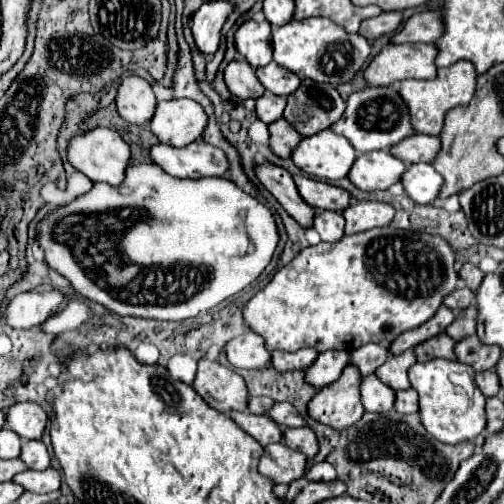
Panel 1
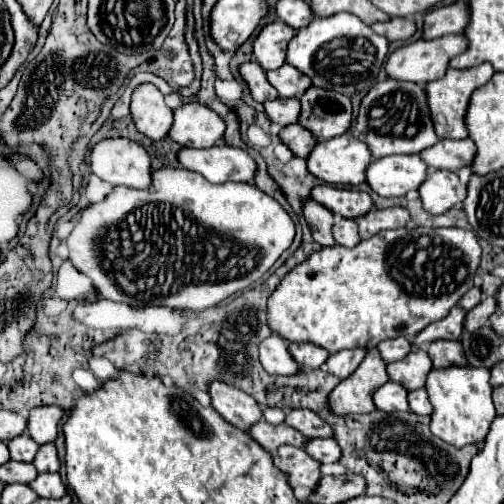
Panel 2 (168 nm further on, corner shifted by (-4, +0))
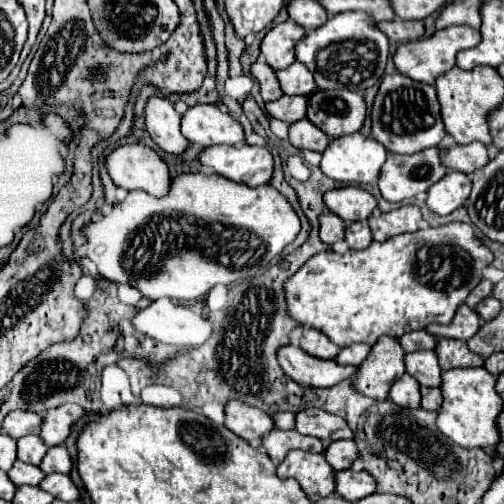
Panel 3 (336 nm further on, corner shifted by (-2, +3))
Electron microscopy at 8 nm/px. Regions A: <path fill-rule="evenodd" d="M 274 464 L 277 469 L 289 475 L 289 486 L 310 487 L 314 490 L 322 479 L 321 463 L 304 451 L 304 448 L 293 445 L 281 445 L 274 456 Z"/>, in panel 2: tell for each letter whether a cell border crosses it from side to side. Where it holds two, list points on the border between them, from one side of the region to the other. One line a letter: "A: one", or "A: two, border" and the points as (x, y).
A: one

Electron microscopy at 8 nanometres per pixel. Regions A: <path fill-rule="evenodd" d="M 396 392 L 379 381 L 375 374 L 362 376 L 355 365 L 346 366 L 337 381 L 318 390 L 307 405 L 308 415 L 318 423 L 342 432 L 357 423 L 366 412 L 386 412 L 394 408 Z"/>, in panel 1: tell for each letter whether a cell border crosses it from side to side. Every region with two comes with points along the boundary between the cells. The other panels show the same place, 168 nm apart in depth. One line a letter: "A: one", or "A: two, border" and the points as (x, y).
A: two, border (362, 376), (358, 388), (360, 402), (365, 412)

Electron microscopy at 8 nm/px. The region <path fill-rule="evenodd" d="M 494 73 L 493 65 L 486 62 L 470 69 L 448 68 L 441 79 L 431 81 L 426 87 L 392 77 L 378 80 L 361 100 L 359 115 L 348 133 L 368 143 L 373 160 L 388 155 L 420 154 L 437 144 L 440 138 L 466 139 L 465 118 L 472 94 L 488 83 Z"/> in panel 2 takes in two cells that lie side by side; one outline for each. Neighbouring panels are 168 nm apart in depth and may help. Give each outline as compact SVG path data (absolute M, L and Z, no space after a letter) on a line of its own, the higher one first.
M489 62L481 63L477 67L470 67L470 69L448 68L441 79L436 79L436 81L431 81L426 85L430 115L433 120L434 131L437 132L439 138L456 140L468 138L465 118L470 99L475 90L493 78L494 73L496 73L495 68Z
M388 77L376 81L361 100L352 128L348 133L363 143L368 143L373 160L388 155L420 154L437 144L440 138L434 131L426 88L411 81L396 81Z

